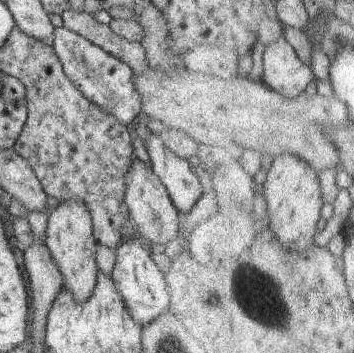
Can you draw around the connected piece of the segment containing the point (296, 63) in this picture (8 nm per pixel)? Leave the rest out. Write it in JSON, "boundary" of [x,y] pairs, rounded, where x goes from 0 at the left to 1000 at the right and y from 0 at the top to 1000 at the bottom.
{"boundary":[[[808,102],[737,136],[720,193],[743,229],[816,275],[862,266],[867,246],[901,221]]]}

